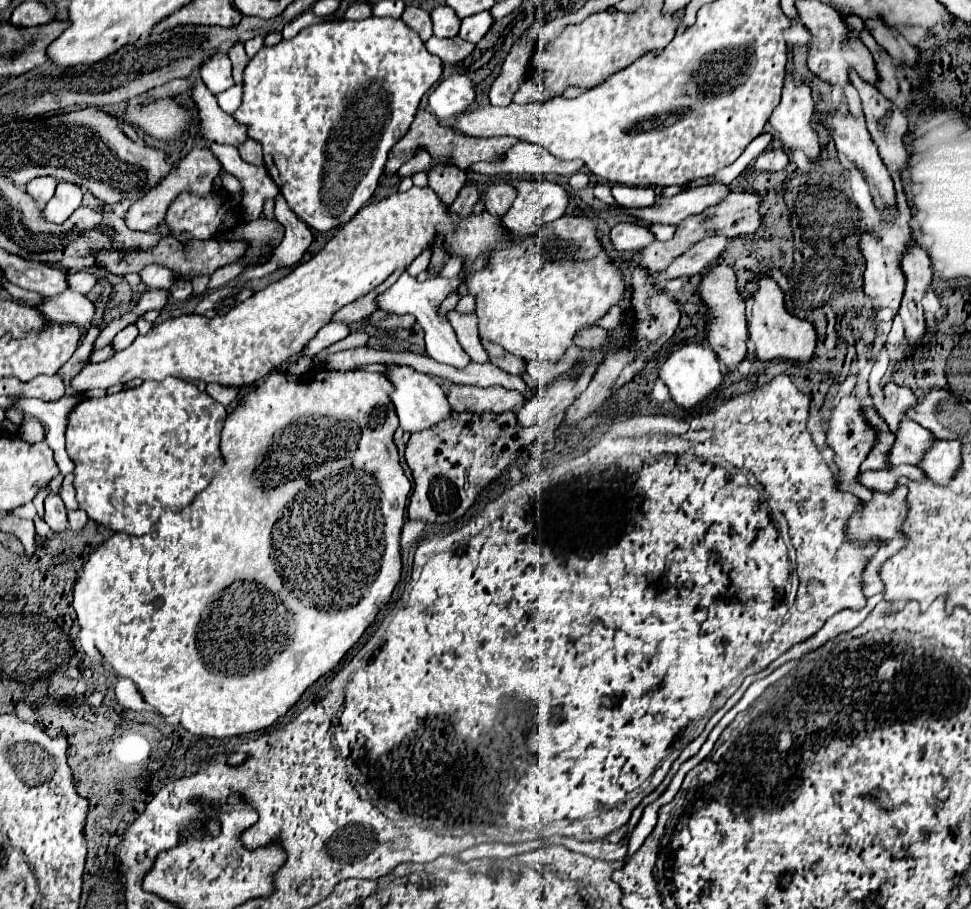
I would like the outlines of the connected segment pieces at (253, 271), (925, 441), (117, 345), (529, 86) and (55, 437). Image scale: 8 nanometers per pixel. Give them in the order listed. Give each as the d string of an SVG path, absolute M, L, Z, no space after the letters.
M281 195L275 197L275 219L285 225L285 237L281 239L281 243L277 245L277 249L273 251L271 259L265 265L257 265L241 271L231 283L233 287L241 287L253 279L261 279L269 273L275 273L281 267L291 267L299 263L303 253L311 245L313 239L311 229L289 209L287 201Z
M907 419L895 431L895 443L893 443L893 449L889 451L889 463L913 465L921 461L921 455L923 455L921 449L927 449L931 441L933 441L933 435L929 435L927 429L917 427L915 421Z
M129 325L129 327L125 327L123 331L119 331L115 335L115 339L111 341L111 345L113 345L115 351L123 351L123 349L127 349L135 341L135 337L137 337L137 327Z
M527 80L514 94L512 101L518 104L525 104L529 102L544 102L548 99L549 95L545 93L545 89L539 83Z
M67 397L59 399L57 403L43 403L41 399L23 399L13 405L17 409L23 409L27 415L37 417L43 425L46 425L48 433L45 440L55 453L55 461L61 473L73 471L73 461L65 451L65 425L69 409L73 409L73 405L77 405L79 401L81 399L67 399Z

